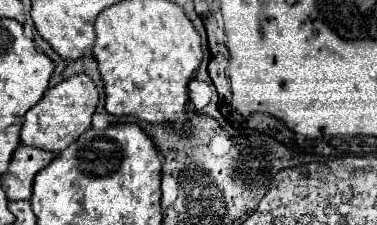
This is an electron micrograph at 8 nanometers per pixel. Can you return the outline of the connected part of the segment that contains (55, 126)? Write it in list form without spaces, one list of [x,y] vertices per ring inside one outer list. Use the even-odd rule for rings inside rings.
[[[86,73],[74,75],[74,77],[54,85],[52,89],[48,89],[44,93],[44,97],[26,113],[20,139],[24,145],[60,153],[90,127],[96,105],[98,105],[98,91],[96,91],[96,85],[90,79],[90,75],[86,75]]]

